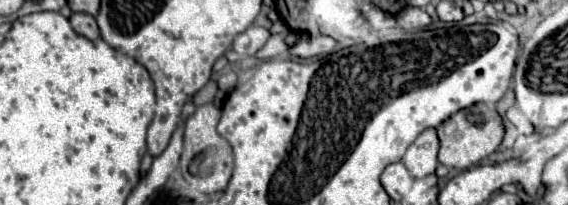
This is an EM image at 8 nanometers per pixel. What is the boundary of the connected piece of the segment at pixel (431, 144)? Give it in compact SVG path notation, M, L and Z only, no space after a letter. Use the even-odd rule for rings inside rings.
M433 129L423 131L415 143L403 155L403 163L415 179L435 173L437 167L437 133Z

